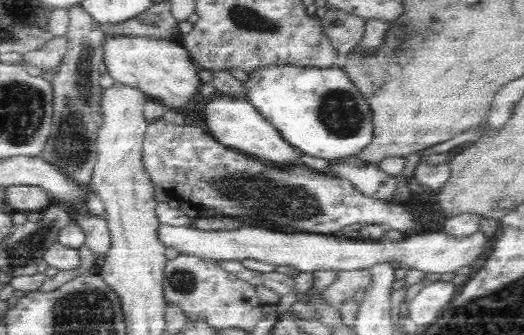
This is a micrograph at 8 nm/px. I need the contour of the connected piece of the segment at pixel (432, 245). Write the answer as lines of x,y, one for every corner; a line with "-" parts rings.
157,223
157,241
161,245
169,249
177,250
180,254
195,256
201,259
210,259
216,262
224,261
243,261
243,259
255,259
269,263
269,265
287,265
292,267
295,273
305,271
307,273
316,271
329,271
329,269
357,269
357,267
371,267
379,261
390,263
395,270
399,267
405,269
419,269
423,273
441,273
456,272
457,269
475,263
479,256
485,251
485,243
488,239
485,234
477,230
475,233
464,238
456,238
449,236
441,231
429,232
408,237
406,240
394,242
386,238
381,238
377,242
361,242
357,239
333,239
333,237
325,237
325,235
315,235
310,233
291,233
291,232
275,232
263,227
255,225
245,225
239,229
223,229
223,231
201,231
183,225
169,225
166,223

